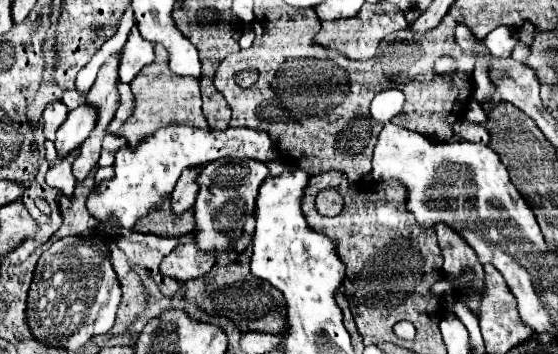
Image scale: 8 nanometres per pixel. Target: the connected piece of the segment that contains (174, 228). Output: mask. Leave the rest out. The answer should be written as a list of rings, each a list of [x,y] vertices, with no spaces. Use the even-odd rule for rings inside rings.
[[[169,197],[157,207],[153,209],[147,217],[139,219],[133,227],[133,231],[137,233],[153,233],[157,237],[183,237],[187,233],[193,233],[195,229],[195,219],[193,219],[193,209],[185,211],[185,215],[175,217],[171,211],[171,203]]]

